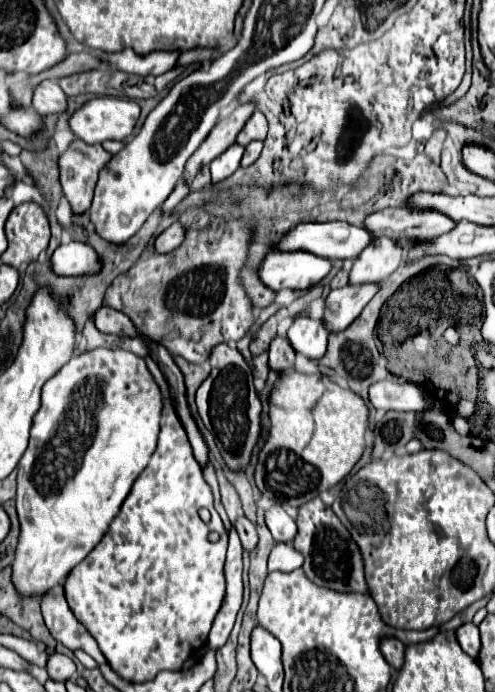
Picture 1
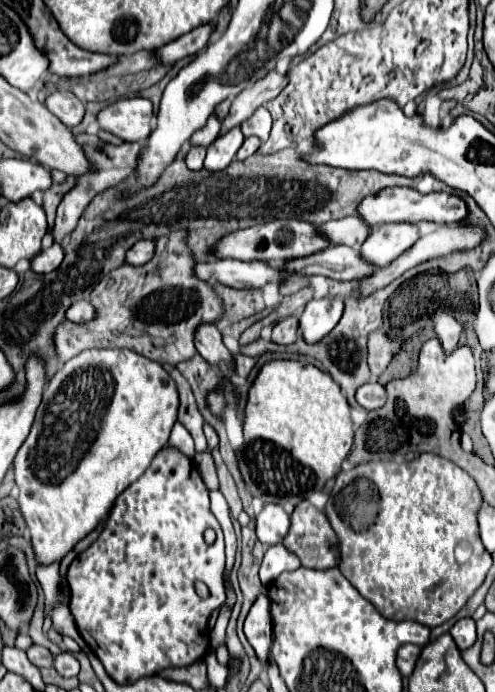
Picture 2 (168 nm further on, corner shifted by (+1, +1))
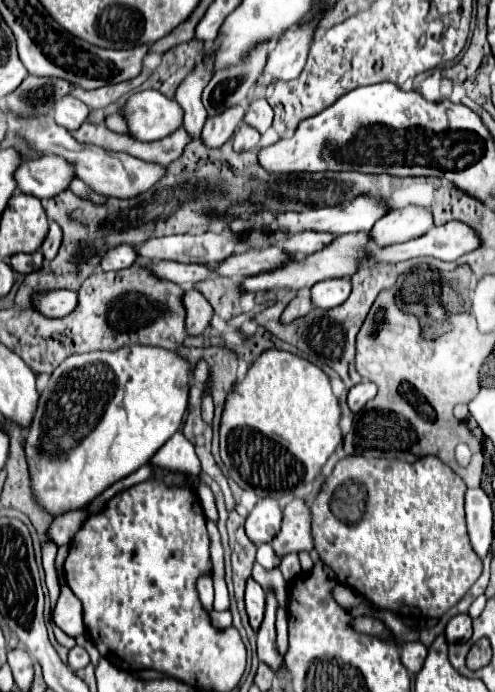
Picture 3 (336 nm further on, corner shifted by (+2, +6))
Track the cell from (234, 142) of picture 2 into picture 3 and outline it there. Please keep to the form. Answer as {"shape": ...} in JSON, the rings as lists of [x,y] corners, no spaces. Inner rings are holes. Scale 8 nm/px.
{"shape":[[[230,106],[228,110],[208,116],[206,124],[202,128],[202,140],[206,146],[222,146],[238,128],[238,124],[244,118],[244,108],[242,106]]]}

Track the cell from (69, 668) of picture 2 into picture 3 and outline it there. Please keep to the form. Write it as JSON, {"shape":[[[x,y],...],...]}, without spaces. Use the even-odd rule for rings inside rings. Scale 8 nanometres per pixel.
{"shape":[[[74,646],[70,650],[70,654],[68,654],[68,664],[70,664],[72,670],[80,670],[80,668],[90,664],[90,656],[88,656],[88,652],[82,646]]]}

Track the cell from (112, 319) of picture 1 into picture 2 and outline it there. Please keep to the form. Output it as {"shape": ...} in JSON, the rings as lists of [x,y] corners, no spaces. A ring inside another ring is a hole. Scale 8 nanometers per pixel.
{"shape":[[[89,301],[73,303],[73,307],[69,307],[69,311],[67,311],[67,319],[73,323],[87,323],[93,317],[95,317],[95,307]]]}

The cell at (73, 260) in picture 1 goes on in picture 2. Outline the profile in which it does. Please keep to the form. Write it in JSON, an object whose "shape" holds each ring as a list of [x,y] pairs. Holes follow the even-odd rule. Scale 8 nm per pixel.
{"shape":[[[53,243],[49,249],[41,251],[35,259],[33,259],[33,271],[35,273],[51,273],[55,271],[65,259],[65,249],[59,243]]]}

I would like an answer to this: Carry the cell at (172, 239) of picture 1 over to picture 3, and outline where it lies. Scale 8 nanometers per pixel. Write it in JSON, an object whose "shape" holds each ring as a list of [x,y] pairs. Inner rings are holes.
{"shape":[[[122,244],[122,246],[116,246],[116,248],[108,250],[108,252],[100,258],[100,268],[102,268],[104,272],[122,270],[122,268],[132,266],[134,260],[136,260],[136,254],[132,254],[132,246]]]}

